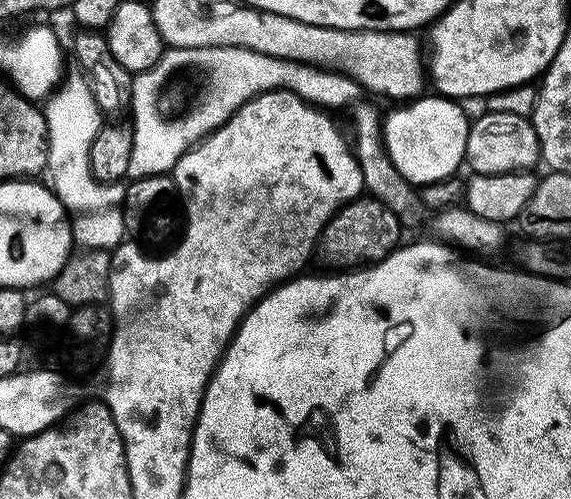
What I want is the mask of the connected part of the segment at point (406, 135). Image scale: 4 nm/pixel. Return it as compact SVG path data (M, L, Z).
M446 101L436 106L423 106L415 118L399 118L386 123L385 140L391 163L401 172L401 176L416 187L443 182L456 173L459 165L464 165L467 156L468 119L450 118Z

